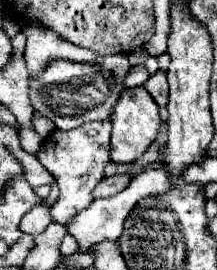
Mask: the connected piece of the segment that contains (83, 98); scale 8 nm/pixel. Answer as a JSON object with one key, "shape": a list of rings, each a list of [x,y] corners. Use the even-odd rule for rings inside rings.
{"shape":[[[108,55],[102,57],[100,63],[74,63],[66,59],[56,59],[56,63],[50,63],[44,69],[44,75],[36,75],[36,79],[30,77],[30,103],[34,107],[34,113],[44,115],[46,119],[52,119],[56,129],[74,129],[82,123],[88,121],[98,121],[98,119],[108,119],[120,93],[124,91],[124,77],[130,71],[130,63],[126,55]]]}

